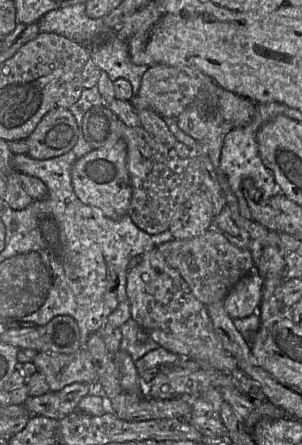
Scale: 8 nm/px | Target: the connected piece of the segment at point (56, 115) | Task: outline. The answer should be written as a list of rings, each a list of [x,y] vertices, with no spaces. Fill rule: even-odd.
[[[56,108],[48,112],[26,139],[28,155],[47,160],[70,151],[79,137],[79,127],[69,109]]]

